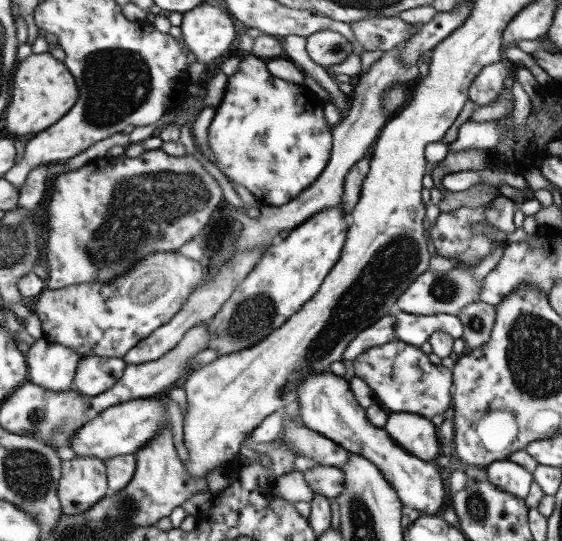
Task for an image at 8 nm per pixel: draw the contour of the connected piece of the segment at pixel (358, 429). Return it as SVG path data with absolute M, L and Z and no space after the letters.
M323 371L310 375L297 386L297 406L300 420L306 428L325 436L352 454L369 460L381 472L386 482L398 495L407 510L418 509L422 516L438 513L444 506L443 471L412 456L400 448L383 428L376 428L366 417L365 410L356 402L346 380Z

